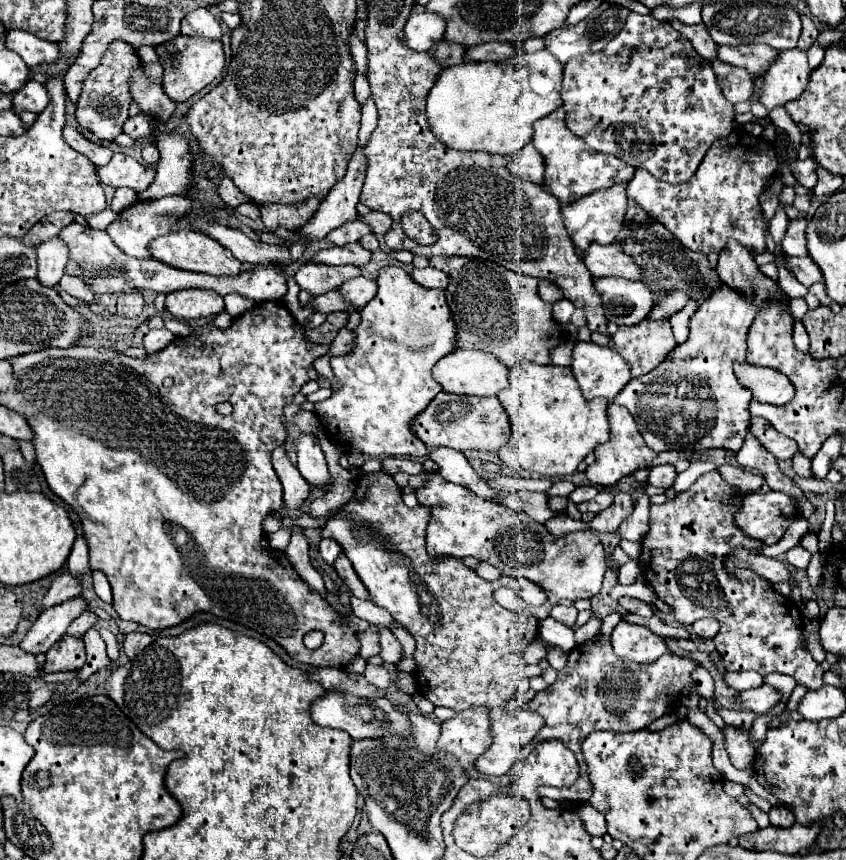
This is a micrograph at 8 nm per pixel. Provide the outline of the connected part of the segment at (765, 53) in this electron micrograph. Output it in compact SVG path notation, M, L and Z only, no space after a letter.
M740 44L740 46L718 46L718 58L736 68L744 68L750 74L768 70L776 60L778 50L768 48L766 44Z

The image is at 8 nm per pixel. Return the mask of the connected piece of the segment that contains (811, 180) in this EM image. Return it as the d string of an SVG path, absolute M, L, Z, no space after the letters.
M808 158L804 162L794 162L790 164L792 168L792 174L802 186L806 188L814 188L816 182L818 182L818 174L816 174L816 166L814 166L814 160Z

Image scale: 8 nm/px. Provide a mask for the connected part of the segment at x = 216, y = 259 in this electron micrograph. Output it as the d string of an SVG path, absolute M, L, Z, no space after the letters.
M174 230L166 236L152 240L148 250L152 252L152 258L180 270L204 272L204 274L216 274L216 276L236 276L242 272L242 262L236 260L228 248L224 248L220 242L216 242L214 238L198 230Z

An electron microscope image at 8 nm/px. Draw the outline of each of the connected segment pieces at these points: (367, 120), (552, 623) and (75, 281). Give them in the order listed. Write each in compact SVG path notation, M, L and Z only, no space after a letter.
M368 98L368 100L362 104L362 126L360 126L360 140L358 140L360 146L366 144L366 140L370 138L370 132L376 128L376 122L378 122L376 104L374 104L372 98Z
M546 618L540 622L540 630L538 630L540 638L556 644L558 648L562 648L564 652L570 652L576 646L576 638L574 638L574 630L570 626L564 626L562 622L556 622L554 618Z
M64 274L58 286L60 286L60 290L68 292L70 296L76 296L76 298L86 300L86 302L94 302L94 292L92 292L92 288L88 288L88 284L84 284L84 280L80 280L78 276Z

